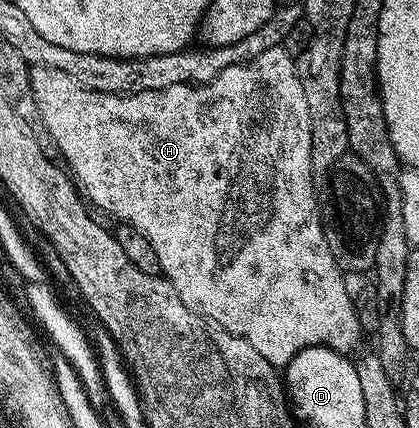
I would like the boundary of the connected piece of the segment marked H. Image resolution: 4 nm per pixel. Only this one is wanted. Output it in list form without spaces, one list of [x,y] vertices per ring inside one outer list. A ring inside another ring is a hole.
[[[284,45],[270,48],[250,62],[229,67],[210,82],[138,94],[104,94],[84,87],[67,72],[55,67],[34,66],[30,69],[29,79],[39,116],[57,146],[58,155],[62,159],[65,157],[64,165],[78,191],[96,209],[105,210],[118,223],[143,232],[143,236],[151,240],[151,248],[155,248],[155,256],[159,256],[161,274],[173,285],[173,291],[181,297],[181,303],[188,310],[200,314],[214,327],[226,330],[228,334],[245,338],[247,344],[259,352],[259,356],[278,368],[288,366],[289,361],[303,348],[328,346],[330,350],[338,350],[343,355],[348,355],[349,350],[356,348],[363,331],[357,319],[354,295],[349,295],[345,287],[346,275],[335,264],[331,248],[327,248],[319,198],[313,195],[315,171],[311,164],[311,124],[307,96],[303,96],[303,84],[299,84],[294,55],[287,53]]]

